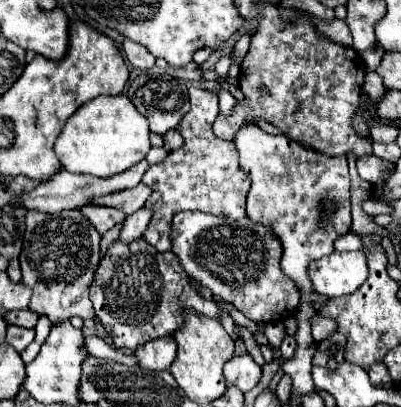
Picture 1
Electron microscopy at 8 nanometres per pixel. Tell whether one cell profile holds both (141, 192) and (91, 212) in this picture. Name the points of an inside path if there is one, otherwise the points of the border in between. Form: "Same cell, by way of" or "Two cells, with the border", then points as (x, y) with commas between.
Two cells, with the border (93, 203), (95, 205), (118, 208), (118, 210), (122, 210), (122, 212), (124, 212), (124, 214), (127, 216)

